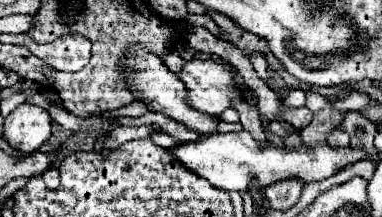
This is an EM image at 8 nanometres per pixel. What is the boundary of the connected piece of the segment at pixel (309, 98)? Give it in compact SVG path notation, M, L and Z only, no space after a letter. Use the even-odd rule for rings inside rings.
M306 91L306 107L308 107L312 113L320 111L320 109L326 107L326 105L328 105L328 101L326 101L324 95L320 95L318 91Z

